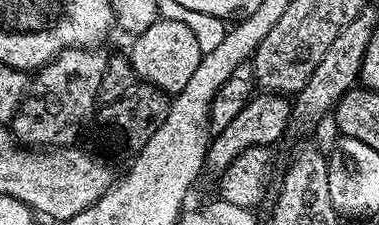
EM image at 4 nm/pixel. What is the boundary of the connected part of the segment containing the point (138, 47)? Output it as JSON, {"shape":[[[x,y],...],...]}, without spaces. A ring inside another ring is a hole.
{"shape":[[[155,20],[149,30],[145,30],[130,42],[129,59],[136,77],[168,94],[185,90],[185,82],[189,82],[193,70],[197,70],[205,51],[204,45],[199,45],[198,34],[183,20]]]}

